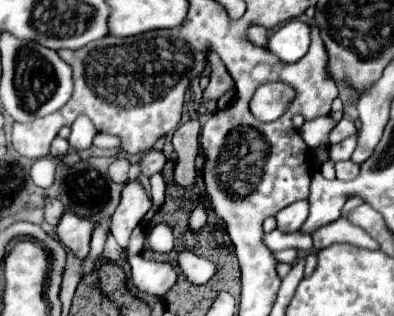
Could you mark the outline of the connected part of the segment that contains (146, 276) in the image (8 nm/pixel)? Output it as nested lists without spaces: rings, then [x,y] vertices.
[[[141,254],[130,257],[128,261],[132,267],[132,283],[140,291],[144,291],[148,295],[164,297],[176,285],[178,273],[172,263],[150,261],[150,259],[144,259]]]

